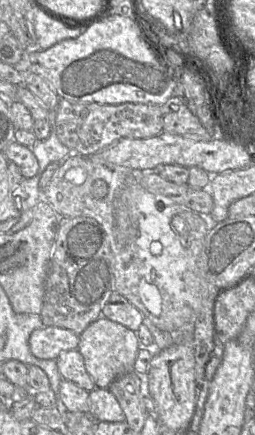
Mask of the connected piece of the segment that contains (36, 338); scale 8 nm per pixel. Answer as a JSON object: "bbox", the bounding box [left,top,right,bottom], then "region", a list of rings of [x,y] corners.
{"bbox":[28,326,79,360],"region":[[[43,326],[35,329],[28,340],[31,353],[37,359],[57,360],[59,355],[78,348],[79,335],[69,329]]]}

